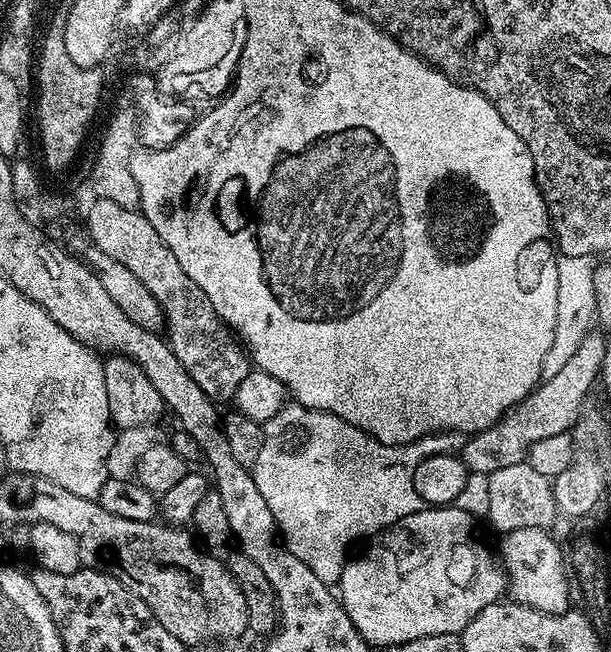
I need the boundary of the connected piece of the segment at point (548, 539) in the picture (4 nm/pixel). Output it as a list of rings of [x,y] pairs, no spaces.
[[[542,528],[516,529],[503,533],[504,540],[498,547],[498,556],[506,569],[506,592],[515,603],[525,604],[534,610],[543,612],[567,612],[568,580],[570,584],[570,568],[566,563],[566,552],[560,549],[560,544],[551,536],[552,532]]]

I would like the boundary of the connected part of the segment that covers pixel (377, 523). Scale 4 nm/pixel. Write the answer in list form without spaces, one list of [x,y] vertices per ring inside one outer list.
[[[295,402],[285,403],[284,408],[278,410],[262,427],[264,432],[262,450],[258,453],[257,461],[250,468],[254,482],[259,493],[262,494],[262,498],[266,500],[266,506],[270,506],[270,514],[274,514],[274,522],[283,543],[295,556],[302,558],[302,562],[306,562],[306,566],[310,566],[310,570],[314,570],[314,574],[318,574],[318,578],[322,578],[322,582],[329,586],[339,585],[342,570],[347,566],[350,559],[348,551],[359,540],[364,540],[367,536],[375,538],[381,532],[391,528],[392,525],[398,524],[402,518],[425,508],[425,502],[418,494],[418,490],[414,490],[414,470],[418,470],[418,465],[421,462],[426,462],[426,458],[431,456],[459,453],[465,442],[465,437],[458,432],[431,432],[428,436],[423,436],[422,439],[409,444],[383,444],[382,441],[375,440],[369,432],[363,432],[360,428],[355,428],[350,422],[338,418],[332,412],[319,412]]]

